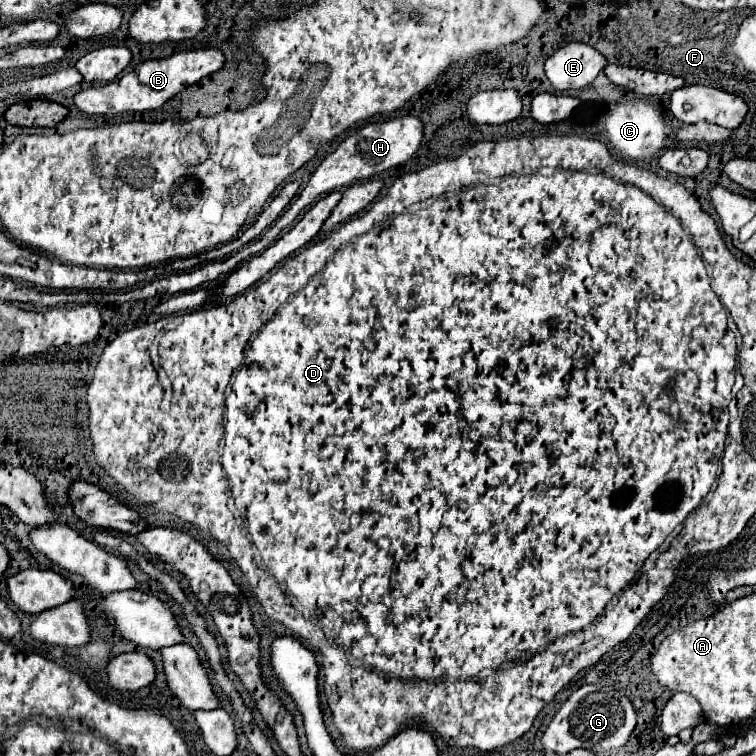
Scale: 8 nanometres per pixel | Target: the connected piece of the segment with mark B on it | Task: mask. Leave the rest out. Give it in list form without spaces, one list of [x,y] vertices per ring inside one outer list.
[[[213,48],[179,52],[179,54],[173,54],[163,60],[147,60],[147,62],[139,64],[139,70],[127,72],[105,86],[95,86],[95,88],[79,92],[75,96],[75,104],[79,110],[83,110],[87,114],[107,114],[107,116],[123,114],[123,112],[157,110],[165,102],[169,102],[173,96],[177,96],[181,90],[185,90],[187,86],[221,70],[223,64],[225,64],[225,56]]]

